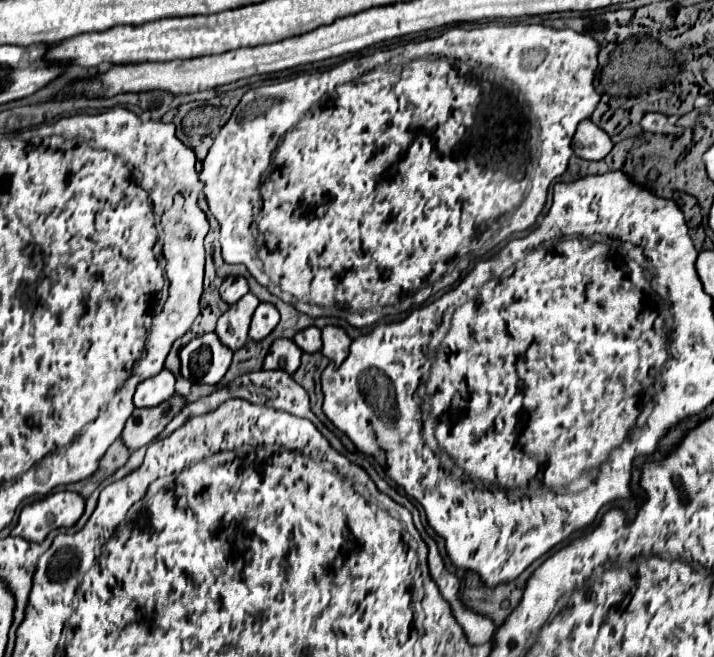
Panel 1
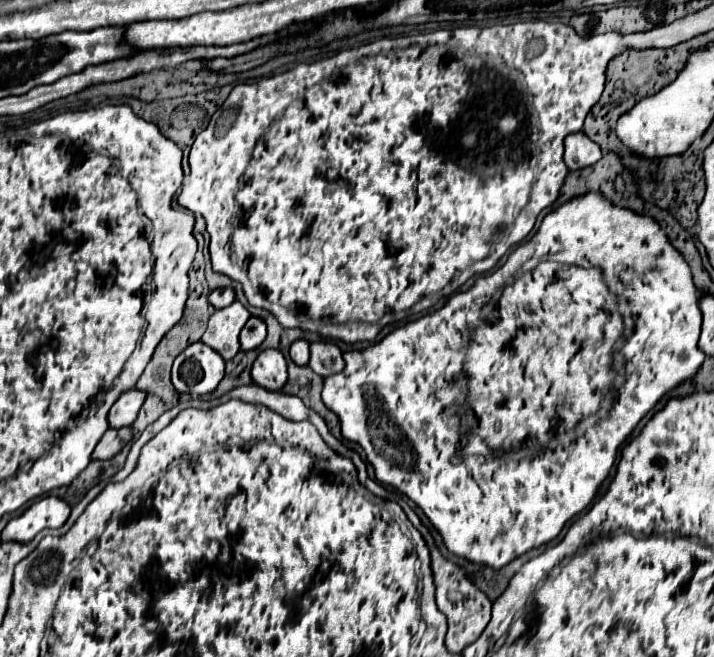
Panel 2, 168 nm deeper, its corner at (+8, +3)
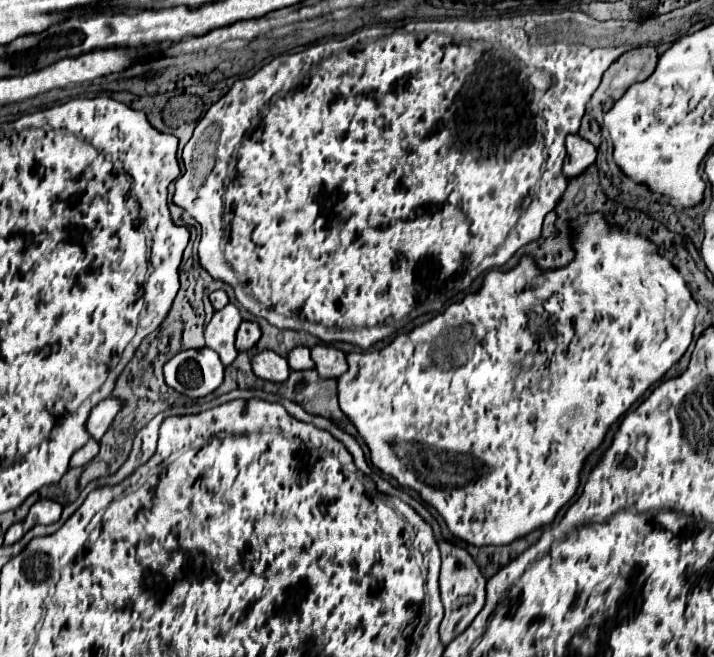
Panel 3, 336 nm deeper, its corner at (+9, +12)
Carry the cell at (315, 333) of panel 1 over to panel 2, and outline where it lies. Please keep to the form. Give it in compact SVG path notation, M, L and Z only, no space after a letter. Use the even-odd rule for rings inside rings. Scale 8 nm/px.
M305 339L293 341L293 345L289 349L289 355L297 365L307 365L309 363L309 343Z

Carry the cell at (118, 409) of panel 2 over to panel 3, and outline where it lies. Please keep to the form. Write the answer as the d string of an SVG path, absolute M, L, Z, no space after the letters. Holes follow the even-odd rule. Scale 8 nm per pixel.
M106 398L98 406L94 406L86 420L86 430L90 438L100 440L108 430L108 426L112 424L112 420L116 418L116 412L120 412L120 400L116 398Z

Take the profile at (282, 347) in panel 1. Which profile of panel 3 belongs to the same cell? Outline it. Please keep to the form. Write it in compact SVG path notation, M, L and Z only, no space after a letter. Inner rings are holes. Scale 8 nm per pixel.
M260 352L252 358L252 370L258 378L270 382L284 382L290 374L286 358L278 356L276 352Z

